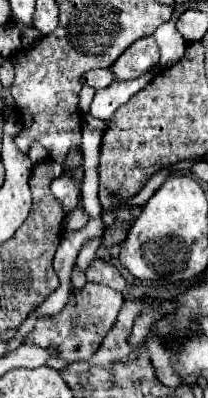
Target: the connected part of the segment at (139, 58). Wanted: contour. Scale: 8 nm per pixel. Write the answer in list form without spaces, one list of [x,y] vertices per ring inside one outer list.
[[[141,38],[133,46],[129,46],[129,50],[125,50],[125,54],[121,54],[121,58],[117,58],[117,62],[113,62],[109,70],[113,72],[115,80],[121,82],[143,76],[145,72],[153,70],[157,62],[159,62],[159,50],[155,38]]]

